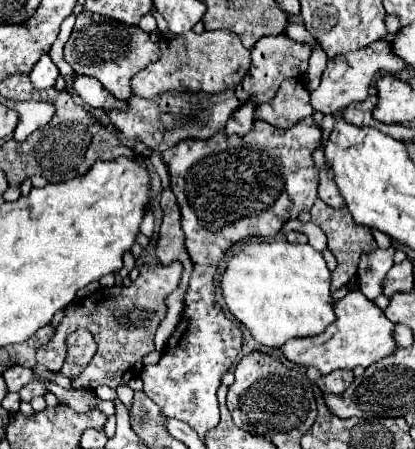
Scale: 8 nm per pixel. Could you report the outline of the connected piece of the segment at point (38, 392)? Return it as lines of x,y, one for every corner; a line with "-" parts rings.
33,380
32,382
29,382
27,386
23,386
21,390
19,390
19,396
21,396
21,400
23,402
31,402
31,398
35,398
38,396
45,396
49,390
45,388
45,384
43,382
40,382
39,380

